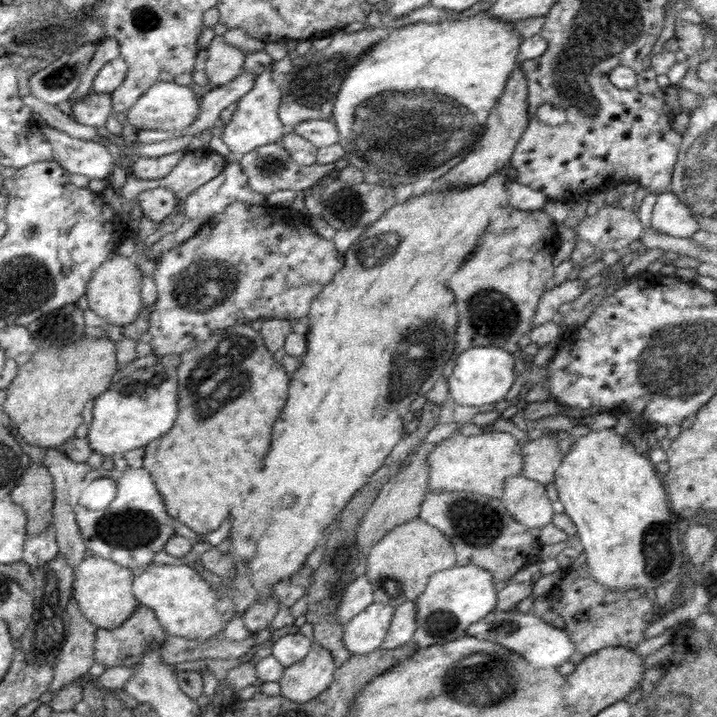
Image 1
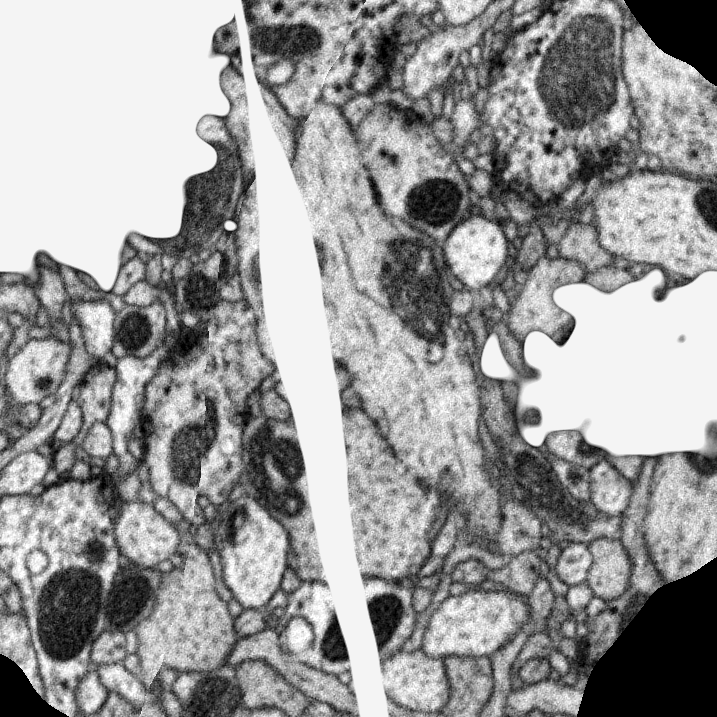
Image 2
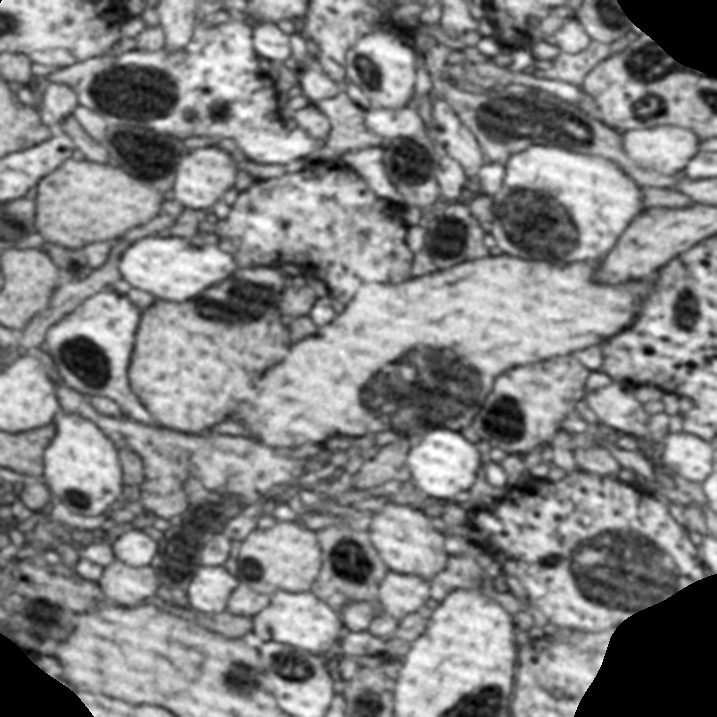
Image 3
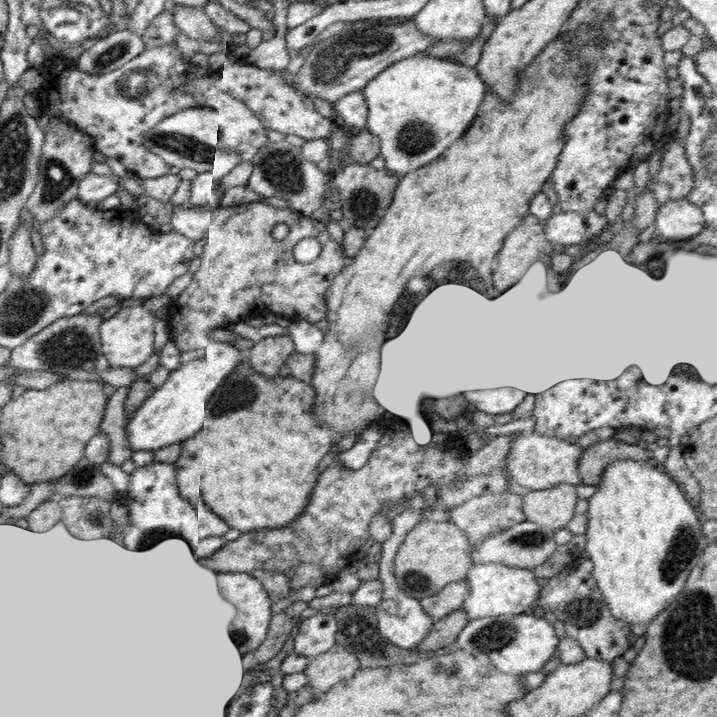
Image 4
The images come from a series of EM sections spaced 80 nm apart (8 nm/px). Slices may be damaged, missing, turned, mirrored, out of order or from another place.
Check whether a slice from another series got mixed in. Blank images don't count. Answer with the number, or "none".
none

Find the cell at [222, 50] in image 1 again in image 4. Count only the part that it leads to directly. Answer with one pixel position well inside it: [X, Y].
[192, 22]

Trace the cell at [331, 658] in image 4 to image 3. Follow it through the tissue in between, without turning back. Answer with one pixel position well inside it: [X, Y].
[123, 585]

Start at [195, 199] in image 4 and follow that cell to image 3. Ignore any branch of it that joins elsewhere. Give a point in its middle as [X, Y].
[386, 122]

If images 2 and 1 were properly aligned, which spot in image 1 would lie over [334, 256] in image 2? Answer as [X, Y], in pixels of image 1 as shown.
[392, 265]

